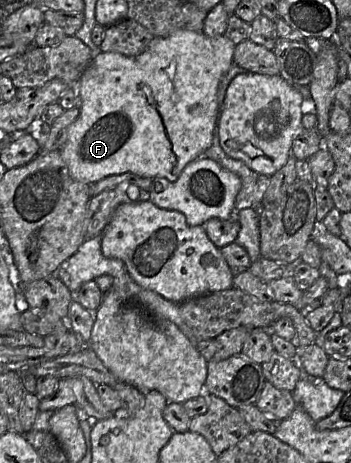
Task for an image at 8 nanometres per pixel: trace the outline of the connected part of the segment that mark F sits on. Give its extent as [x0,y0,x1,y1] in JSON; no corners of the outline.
[61,30,236,184]

